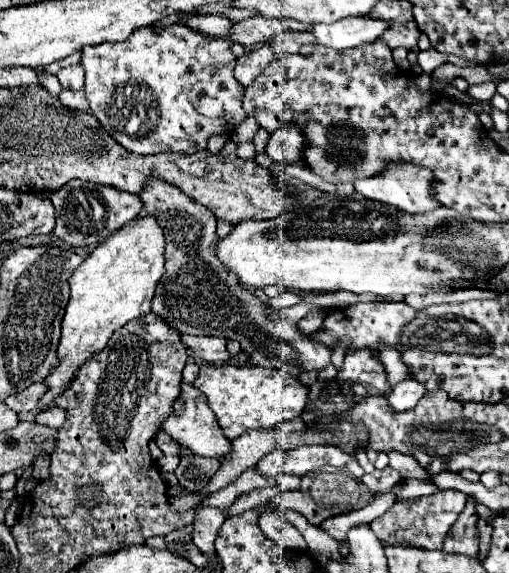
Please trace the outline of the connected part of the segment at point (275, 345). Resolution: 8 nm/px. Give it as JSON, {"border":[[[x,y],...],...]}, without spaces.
{"border":[[[156,175],[146,179],[140,199],[144,201],[144,207],[138,217],[140,219],[148,217],[148,215],[156,217],[156,221],[164,229],[164,237],[166,237],[166,251],[164,251],[166,273],[160,279],[160,283],[156,285],[156,293],[152,299],[152,313],[162,317],[170,327],[174,327],[180,333],[216,335],[216,337],[240,341],[242,351],[246,351],[250,355],[250,361],[254,365],[284,369],[290,375],[300,373],[300,369],[302,371],[310,371],[310,369],[320,371],[330,365],[332,351],[328,347],[322,347],[322,343],[314,343],[308,335],[300,335],[296,325],[290,323],[288,319],[278,319],[276,323],[268,323],[266,315],[264,315],[266,313],[264,303],[256,295],[252,295],[248,289],[244,289],[238,283],[238,277],[230,275],[230,271],[226,271],[226,267],[222,267],[222,263],[218,263],[218,259],[214,259],[210,245],[218,237],[216,237],[216,219],[214,219],[214,213],[210,213],[210,209],[198,205],[184,191],[180,191],[178,187],[174,187],[172,183],[166,183],[164,179],[160,179]]]}

